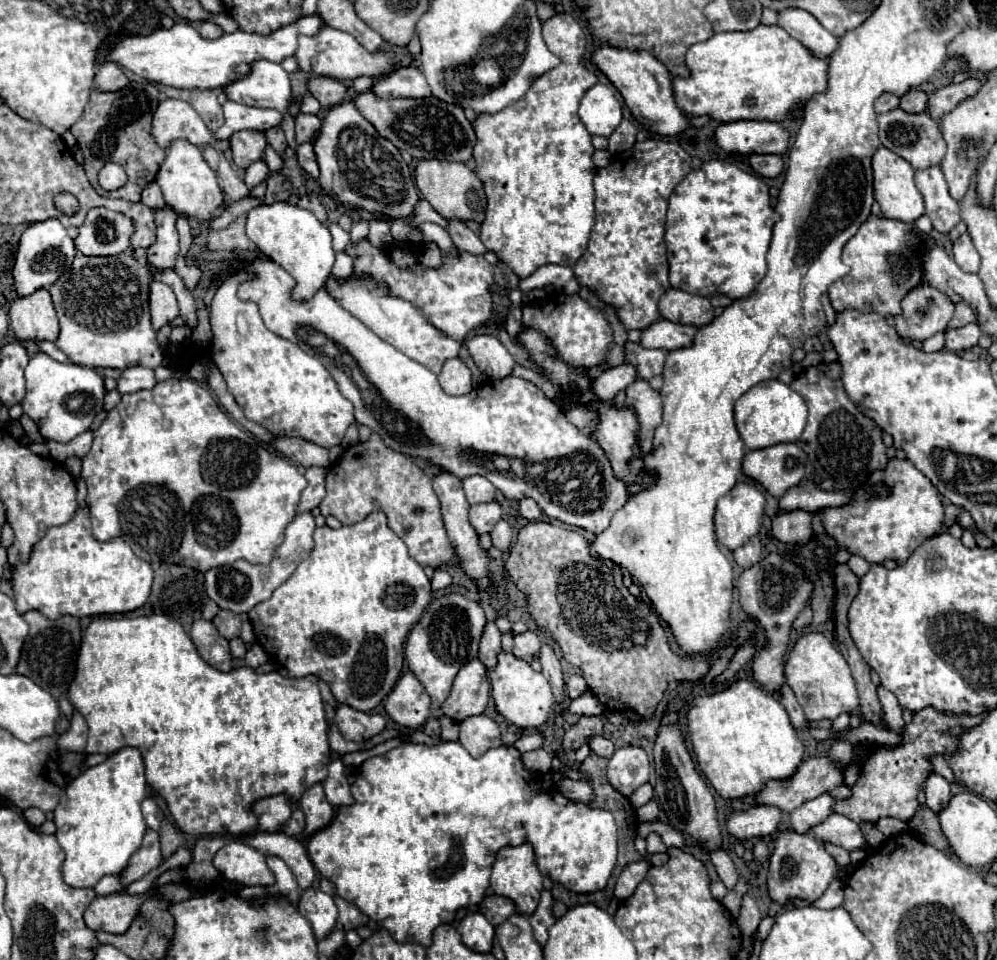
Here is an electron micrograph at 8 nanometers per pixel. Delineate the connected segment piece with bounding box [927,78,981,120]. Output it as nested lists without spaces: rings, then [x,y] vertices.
[[[967,78],[961,84],[949,84],[949,86],[943,86],[935,92],[931,92],[929,94],[929,104],[927,104],[929,116],[933,120],[939,120],[945,112],[953,110],[961,100],[965,100],[967,96],[973,96],[979,90],[979,86],[981,86],[979,80]]]

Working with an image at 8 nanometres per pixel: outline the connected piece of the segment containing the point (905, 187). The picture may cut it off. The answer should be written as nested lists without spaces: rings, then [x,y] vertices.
[[[883,146],[873,154],[875,200],[879,202],[885,218],[893,218],[893,220],[901,220],[901,222],[915,222],[919,216],[925,214],[925,204],[923,204],[921,192],[917,190],[917,186],[913,182],[913,172],[915,170],[907,160],[903,160],[901,156],[897,156],[895,152],[891,152]]]

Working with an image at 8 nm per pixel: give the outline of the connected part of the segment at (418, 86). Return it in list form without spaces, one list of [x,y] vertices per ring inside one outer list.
[[[415,66],[399,68],[387,80],[375,82],[373,92],[383,98],[427,98],[431,96],[425,76]]]

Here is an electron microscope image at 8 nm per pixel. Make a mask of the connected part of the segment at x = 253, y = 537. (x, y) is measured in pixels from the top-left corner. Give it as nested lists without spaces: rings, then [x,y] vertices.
[[[169,378],[163,382],[157,382],[151,390],[139,390],[133,394],[125,394],[121,402],[107,414],[103,424],[93,432],[93,446],[89,454],[83,458],[81,478],[87,484],[87,506],[91,510],[91,522],[93,522],[93,536],[101,542],[111,540],[113,536],[123,538],[133,552],[147,560],[147,562],[173,562],[183,564],[201,572],[207,572],[213,566],[225,566],[239,558],[247,558],[253,564],[269,564],[273,558],[273,552],[283,542],[283,530],[285,526],[295,518],[295,508],[301,498],[303,488],[307,486],[305,476],[293,466],[287,458],[267,450],[261,446],[253,436],[243,432],[215,402],[211,392],[201,386],[197,380],[189,378]]]

